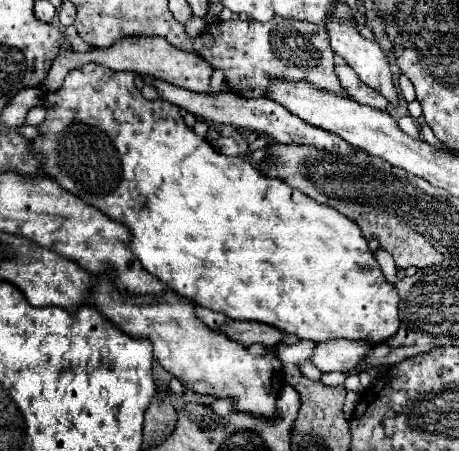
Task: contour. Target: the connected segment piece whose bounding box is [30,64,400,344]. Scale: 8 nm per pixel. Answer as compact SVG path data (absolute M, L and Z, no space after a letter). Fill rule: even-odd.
M88 64L80 70L78 68L72 70L64 78L64 84L60 90L46 94L44 108L48 114L46 114L46 120L42 124L38 124L38 136L30 142L32 144L30 152L44 156L42 170L46 176L56 180L64 190L76 194L90 206L104 212L110 220L116 220L116 222L128 226L128 230L132 234L128 248L142 262L142 266L150 274L154 274L158 280L162 280L168 288L172 288L180 296L186 296L204 308L210 308L214 312L224 312L232 320L264 322L264 324L270 324L270 326L286 332L286 334L296 334L298 338L306 338L306 340L314 340L314 342L326 342L328 338L350 338L350 340L368 338L372 344L378 344L396 334L396 330L400 326L398 292L382 276L380 266L374 260L374 254L368 250L366 238L360 234L360 228L350 218L344 218L338 210L332 210L330 206L314 202L312 198L308 198L300 190L288 186L280 178L264 176L258 168L254 168L242 156L220 154L218 150L212 148L210 142L196 136L194 130L184 124L184 118L182 118L178 106L174 106L166 100L146 100L140 94L140 90L134 86L134 78L136 76L132 72L110 72L98 64ZM104 76L116 82L114 96L108 94L106 88L102 88L100 80L104 80Z

